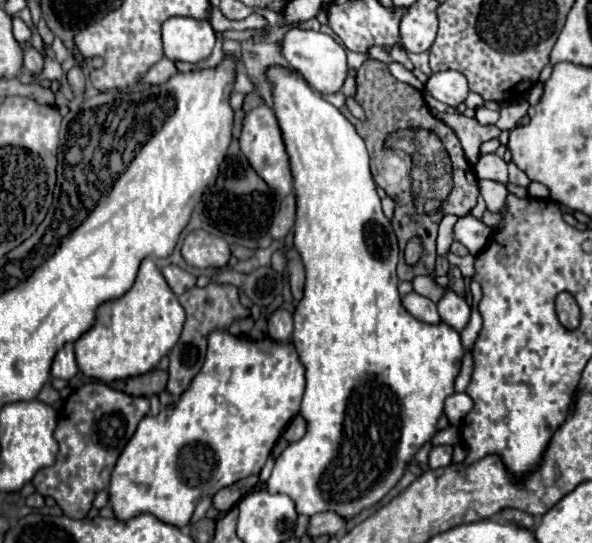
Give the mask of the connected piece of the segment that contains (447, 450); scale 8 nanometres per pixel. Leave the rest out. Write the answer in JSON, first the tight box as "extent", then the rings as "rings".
{"extent":[428,446,452,468],"rings":[[[434,446],[434,450],[430,452],[430,460],[428,466],[430,468],[446,468],[452,464],[452,446]]]}

